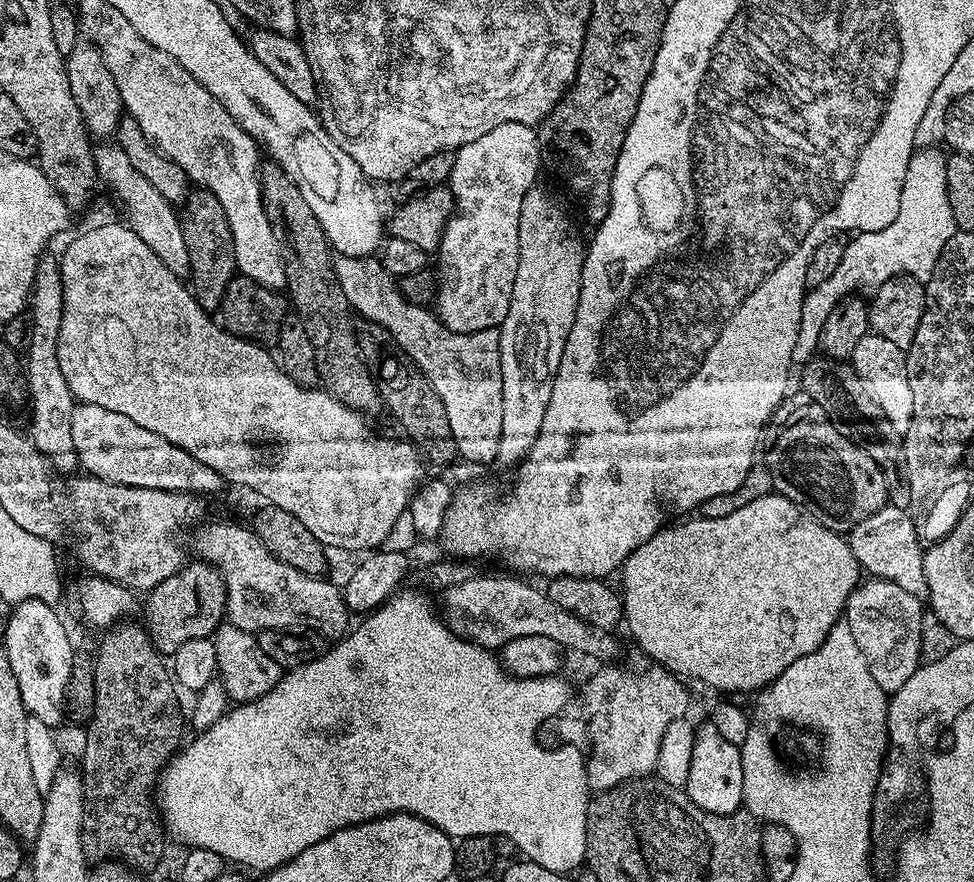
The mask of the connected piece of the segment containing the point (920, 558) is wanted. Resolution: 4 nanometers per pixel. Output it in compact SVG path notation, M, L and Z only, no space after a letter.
M886 506L866 522L858 522L846 536L854 558L858 558L863 571L869 577L889 580L902 590L924 598L928 594L928 583L924 573L924 554L926 551L922 539L916 533L914 522L907 511Z

